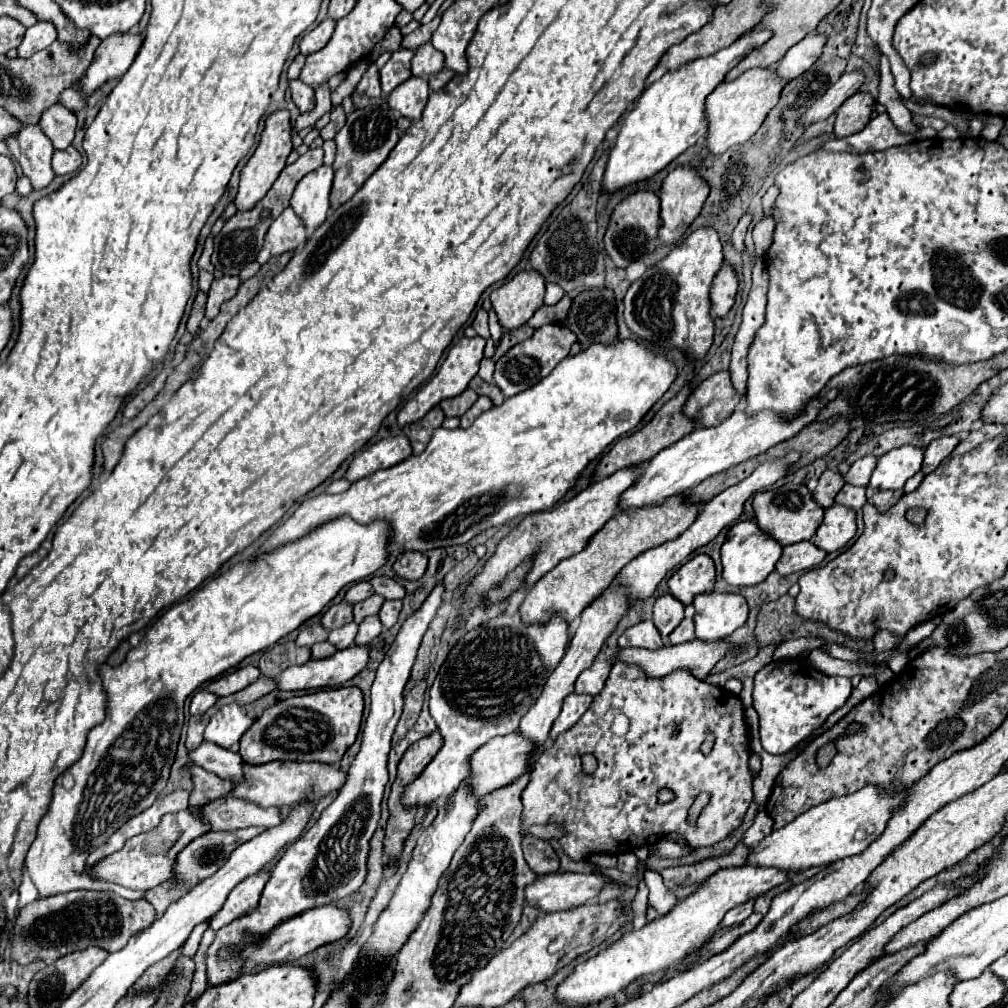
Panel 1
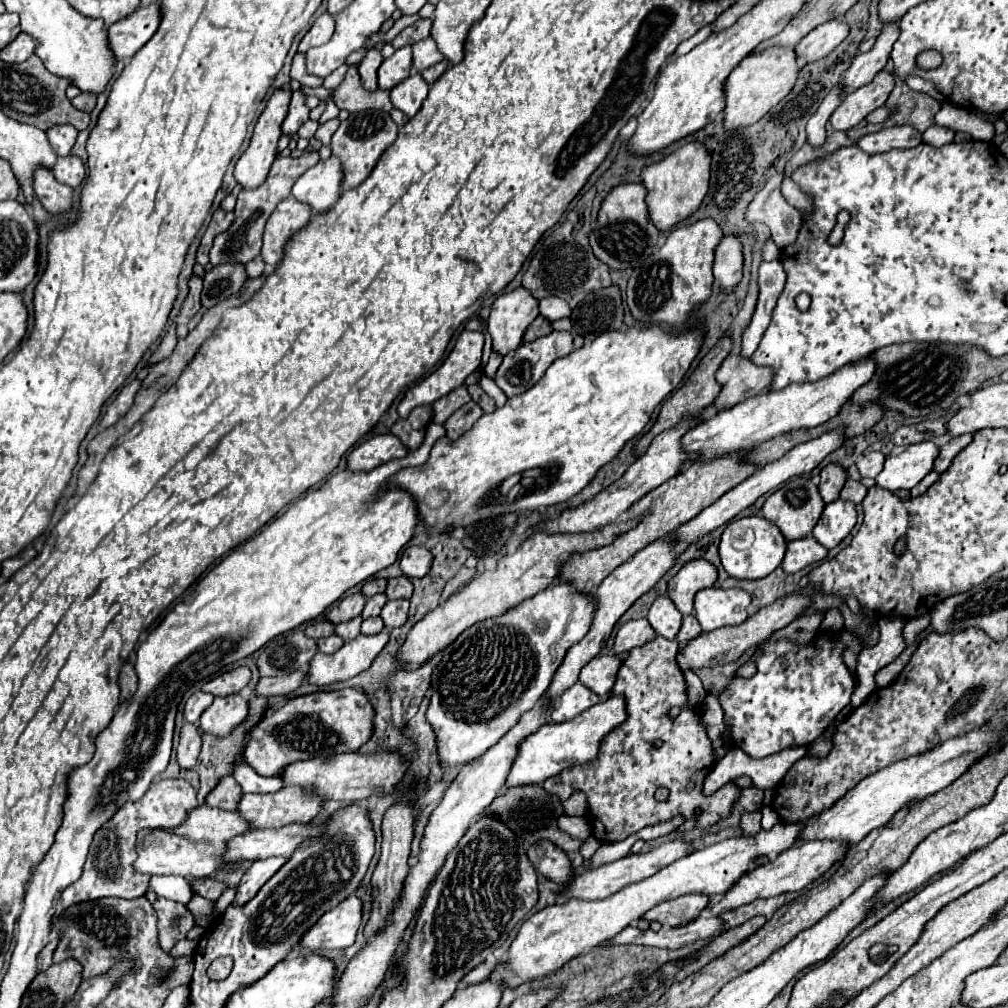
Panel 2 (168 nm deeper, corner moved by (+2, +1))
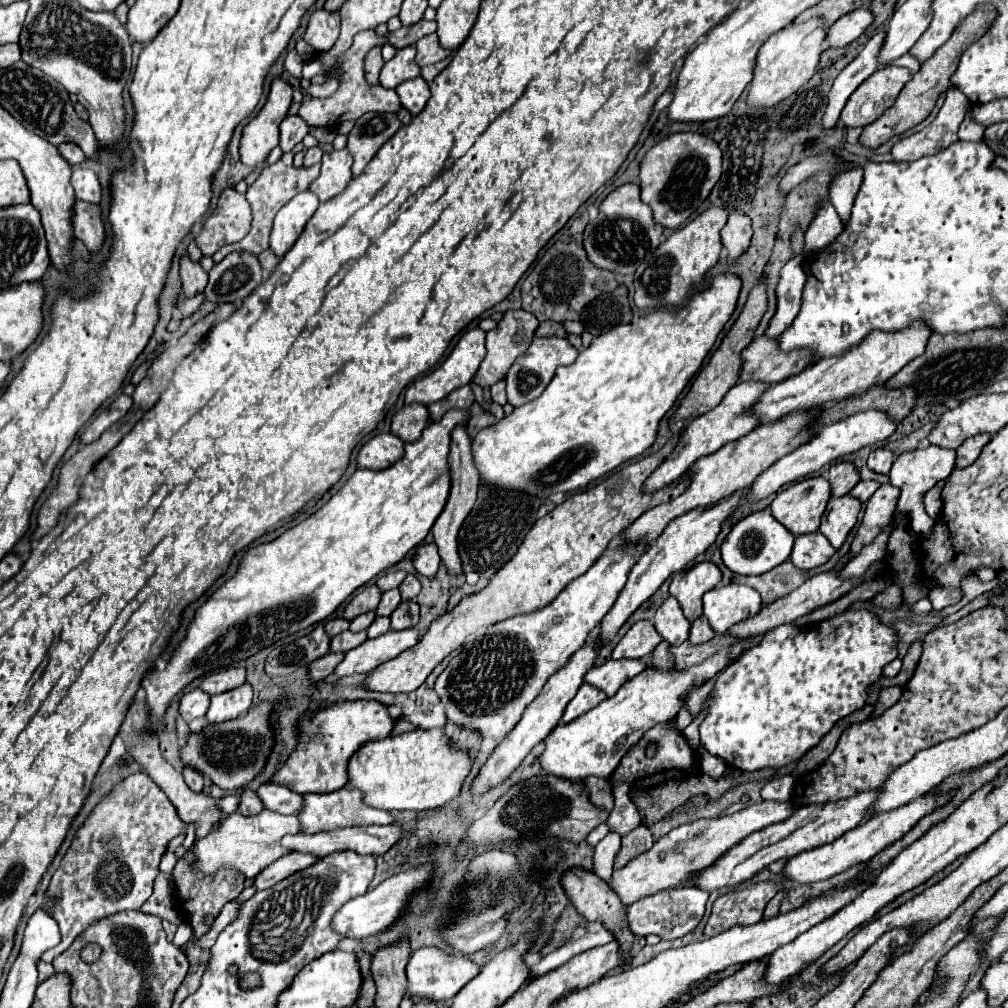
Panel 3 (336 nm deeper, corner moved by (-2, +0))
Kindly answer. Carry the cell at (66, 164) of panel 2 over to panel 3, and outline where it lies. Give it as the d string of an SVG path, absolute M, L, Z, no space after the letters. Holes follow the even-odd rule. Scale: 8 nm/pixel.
M87 168L73 170L71 184L73 184L79 200L85 200L85 202L91 202L91 204L101 202L101 184L99 184L93 170L87 170Z

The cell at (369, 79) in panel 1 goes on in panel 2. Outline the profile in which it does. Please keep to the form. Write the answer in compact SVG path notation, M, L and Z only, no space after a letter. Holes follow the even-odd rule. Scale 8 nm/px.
M371 49L371 51L365 55L365 59L359 63L361 83L363 83L363 87L369 89L369 91L375 91L375 89L379 87L379 85L377 85L377 69L379 69L381 61L383 61L381 53L375 51L375 49Z

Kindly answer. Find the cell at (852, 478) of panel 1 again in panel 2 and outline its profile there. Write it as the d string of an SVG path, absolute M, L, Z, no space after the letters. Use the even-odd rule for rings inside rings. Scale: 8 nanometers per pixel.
M869 451L865 453L859 461L857 461L857 469L861 473L861 477L875 477L881 467L883 467L883 461L885 461L885 455L879 453L879 451Z

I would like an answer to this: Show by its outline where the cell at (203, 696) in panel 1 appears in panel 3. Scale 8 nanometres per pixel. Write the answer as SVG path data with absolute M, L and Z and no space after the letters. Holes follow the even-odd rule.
M201 688L187 692L179 702L179 714L185 722L193 722L197 718L203 718L207 708L209 708L209 694L201 692Z

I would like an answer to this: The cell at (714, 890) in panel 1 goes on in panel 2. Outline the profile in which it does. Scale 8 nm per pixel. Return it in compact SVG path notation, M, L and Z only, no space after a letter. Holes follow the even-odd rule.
M801 843L801 845L795 845L795 847L779 853L773 861L759 865L759 867L747 871L745 875L741 875L741 879L723 895L723 899L709 903L705 907L705 911L711 913L713 917L719 917L721 913L737 909L737 907L747 905L747 903L753 903L755 899L767 899L767 897L775 897L775 895L781 895L787 891L801 891L803 887L807 887L809 883L819 879L825 871L829 871L835 861L843 859L845 853L847 851L841 851L841 847L837 847L837 843Z

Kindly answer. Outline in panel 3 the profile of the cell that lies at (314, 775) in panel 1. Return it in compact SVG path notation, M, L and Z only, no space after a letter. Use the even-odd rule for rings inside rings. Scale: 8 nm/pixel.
M445 726L429 728L429 730L409 730L397 736L389 736L381 742L369 742L359 752L355 752L349 760L349 784L347 788L359 788L365 794L365 804L381 810L433 810L449 800L457 798L465 778L469 776L473 766L473 756L467 750L459 750L447 736Z

